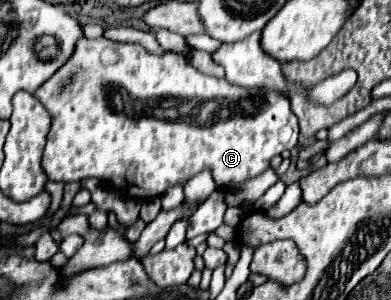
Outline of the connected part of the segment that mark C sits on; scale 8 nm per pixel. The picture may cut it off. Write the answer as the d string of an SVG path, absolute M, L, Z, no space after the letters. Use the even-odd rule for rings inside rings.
M82 38L76 44L74 56L50 78L46 80L34 96L46 104L52 114L52 128L48 134L48 146L44 150L42 166L48 174L48 180L82 180L82 178L100 178L108 180L124 196L160 196L176 184L188 182L202 170L210 170L218 188L224 190L236 188L238 184L260 176L270 168L270 160L282 150L292 150L298 142L298 118L290 108L290 100L262 88L242 88L226 82L226 78L206 76L200 70L194 70L186 56L180 52L164 52L162 56L146 52L138 44L114 42L110 44L118 52L118 62L104 64L102 52L108 48L108 40L88 40ZM216 104L222 110L210 120L202 118L202 124L196 118L186 120L166 120L160 118L170 106L208 106Z

